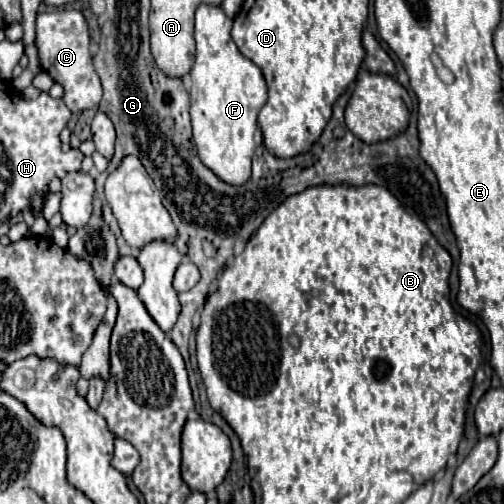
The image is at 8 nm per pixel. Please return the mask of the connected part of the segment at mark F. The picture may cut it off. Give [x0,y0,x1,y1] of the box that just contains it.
[191,4,267,186]

